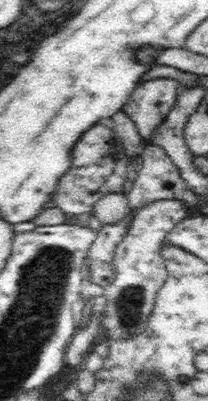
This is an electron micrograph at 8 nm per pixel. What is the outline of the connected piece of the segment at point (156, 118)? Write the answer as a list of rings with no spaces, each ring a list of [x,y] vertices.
[[[154,78],[140,83],[121,111],[135,122],[139,134],[149,141],[177,99],[179,83],[171,78]]]

